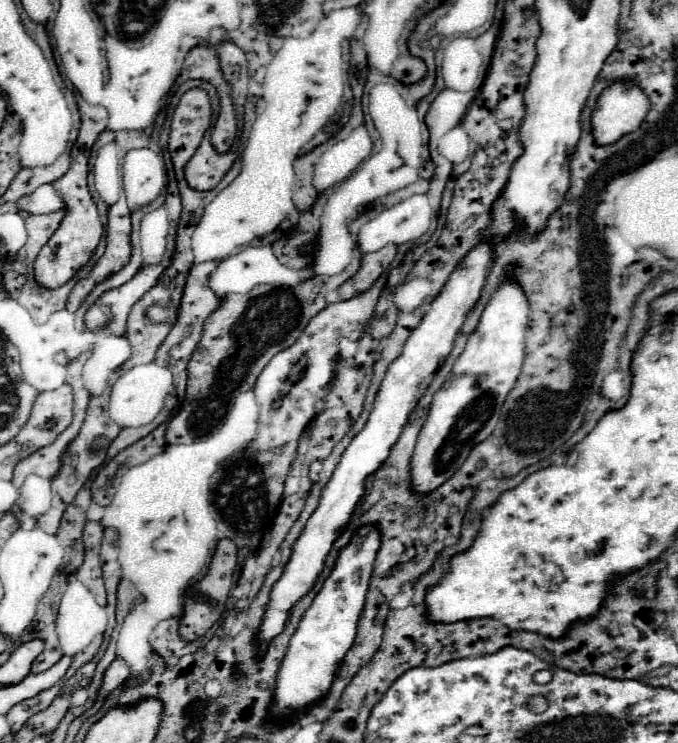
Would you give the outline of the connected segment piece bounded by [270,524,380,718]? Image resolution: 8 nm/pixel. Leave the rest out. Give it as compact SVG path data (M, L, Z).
M366 524L356 528L350 542L338 552L336 564L324 580L322 590L316 594L310 608L304 612L298 630L290 638L288 652L276 678L276 694L270 710L272 718L286 718L292 712L304 710L306 706L322 700L330 690L334 672L354 642L356 624L364 608L364 596L368 592L378 548L380 530L376 524Z

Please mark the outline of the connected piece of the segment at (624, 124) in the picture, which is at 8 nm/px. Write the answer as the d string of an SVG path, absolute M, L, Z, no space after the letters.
M622 78L612 82L610 86L606 86L602 90L602 94L598 96L596 108L592 112L590 124L592 124L592 136L594 136L594 144L598 146L606 146L606 144L614 144L618 142L622 136L636 132L640 128L640 124L644 122L646 114L650 110L650 100L644 94L644 90L632 82L630 78Z

